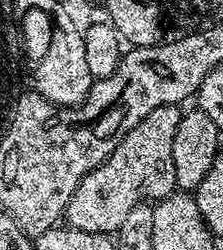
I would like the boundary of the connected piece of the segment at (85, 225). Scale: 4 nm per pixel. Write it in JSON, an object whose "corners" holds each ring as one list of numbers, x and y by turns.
{"corners":[[177,104,155,108,149,118,145,118,136,128,129,130,127,135,116,143,107,159,87,175,73,194,65,213,65,220,72,228,80,228,86,232,114,233,125,222,126,215,141,203,139,195,144,192,147,196,162,198,176,191,175,182,175,139,181,126,184,109]]}

